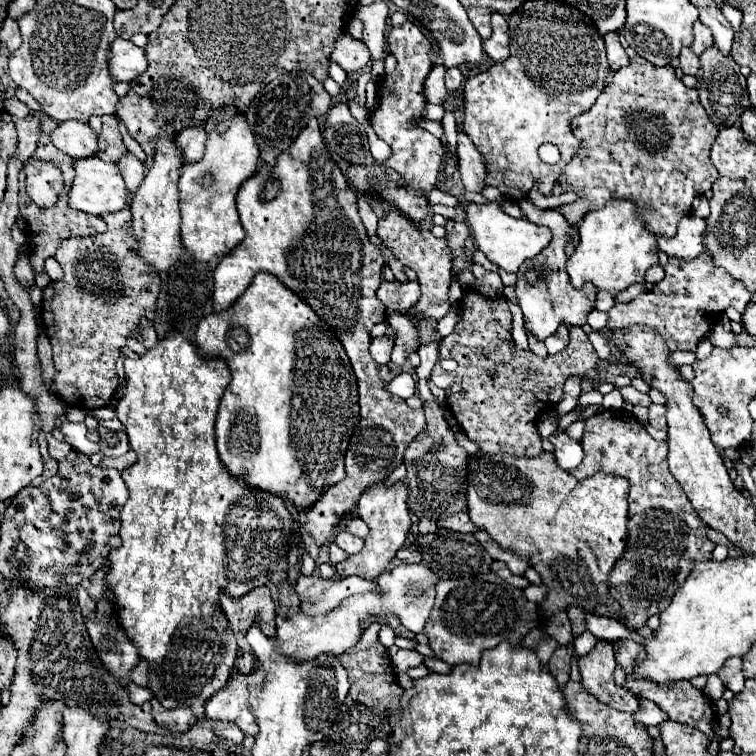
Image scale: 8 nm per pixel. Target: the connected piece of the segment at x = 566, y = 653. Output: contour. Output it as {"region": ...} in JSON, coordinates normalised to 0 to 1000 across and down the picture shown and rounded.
{"region":[[[753,849],[753,852],[747,852],[747,854],[739,854],[739,857],[731,862],[729,873],[726,873],[729,892],[734,894],[734,899],[737,899],[737,905],[739,905],[742,910],[745,910],[745,905],[753,899],[753,873],[755,873],[758,862],[761,862],[761,857],[758,857],[758,852]]]}

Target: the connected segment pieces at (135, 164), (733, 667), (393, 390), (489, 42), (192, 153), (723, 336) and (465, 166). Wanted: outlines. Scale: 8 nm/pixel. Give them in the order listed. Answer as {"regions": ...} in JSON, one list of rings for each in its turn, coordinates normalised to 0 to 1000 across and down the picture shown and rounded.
{"regions":[[[[168,201],[163,209],[157,209],[155,220],[157,220],[157,225],[160,225],[160,233],[165,235],[168,249],[171,249],[171,267],[173,267],[173,262],[176,262],[179,251],[184,249],[184,243],[187,243],[187,241],[189,241],[189,235],[192,235],[189,214],[187,214],[179,204]]],[[[978,868],[964,870],[948,892],[964,913],[970,913],[970,915],[983,913],[983,902],[985,902],[985,897],[983,897],[983,873]]],[[[530,492],[528,497],[522,497],[522,500],[509,511],[509,516],[512,516],[515,521],[528,524],[528,526],[541,526],[541,524],[549,521],[549,503],[546,503],[546,497],[544,497],[541,492]]],[[[660,16],[649,19],[649,37],[652,37],[652,45],[649,50],[639,53],[639,66],[649,79],[663,82],[673,74],[673,45],[671,45],[673,37],[671,37],[668,21]]],[[[266,161],[263,167],[255,167],[250,172],[237,175],[237,193],[242,198],[242,212],[245,214],[263,212],[271,204],[271,185],[274,185],[271,164],[274,161]]],[[[947,427],[938,442],[940,455],[954,460],[972,460],[975,458],[975,442],[970,437],[959,437],[956,431]]],[[[607,175],[604,188],[604,209],[607,209],[607,228],[610,241],[618,254],[639,254],[644,246],[644,222],[639,217],[639,206],[628,196],[628,190],[618,183],[618,177]]]]}

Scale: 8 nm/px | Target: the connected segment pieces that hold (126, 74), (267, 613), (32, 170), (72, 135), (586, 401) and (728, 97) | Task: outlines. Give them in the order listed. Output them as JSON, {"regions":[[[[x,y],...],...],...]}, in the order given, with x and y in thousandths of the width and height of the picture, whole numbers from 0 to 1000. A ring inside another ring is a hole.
{"regions":[[[[155,50],[147,58],[147,98],[155,108],[176,108],[194,93],[192,66],[173,53]]],[[[343,775],[329,786],[321,786],[321,791],[311,791],[311,794],[300,786],[292,786],[290,796],[311,836],[316,839],[327,836],[335,820],[345,815],[348,836],[364,841],[364,796],[358,794],[358,783],[353,775]]],[[[38,209],[30,222],[36,228],[38,262],[54,275],[73,272],[78,257],[83,254],[81,225],[75,220],[67,220],[67,214],[52,214],[49,209]]],[[[104,159],[81,161],[67,175],[67,188],[99,212],[126,206],[128,204],[128,190],[131,190],[123,169],[112,161],[104,161]]],[[[786,515],[780,519],[769,519],[766,534],[769,537],[794,536],[796,530],[798,522],[790,515]]],[[[940,58],[927,74],[927,90],[922,98],[922,122],[925,122],[925,132],[933,140],[935,151],[940,151],[938,156],[954,169],[954,167],[970,167],[975,164],[978,153],[983,151],[985,143],[993,140],[991,130],[988,130],[988,111],[985,111],[985,101],[978,98],[978,85],[970,82],[970,74],[964,71],[951,71],[948,61]]]]}

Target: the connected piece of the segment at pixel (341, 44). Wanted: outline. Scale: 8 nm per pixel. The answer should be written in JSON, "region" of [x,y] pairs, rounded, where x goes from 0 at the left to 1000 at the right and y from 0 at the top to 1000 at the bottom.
{"region":[[[451,45],[443,56],[438,79],[443,79],[456,95],[472,95],[485,87],[491,71],[485,71],[485,61],[480,61],[478,53],[467,50],[464,45]]]}

